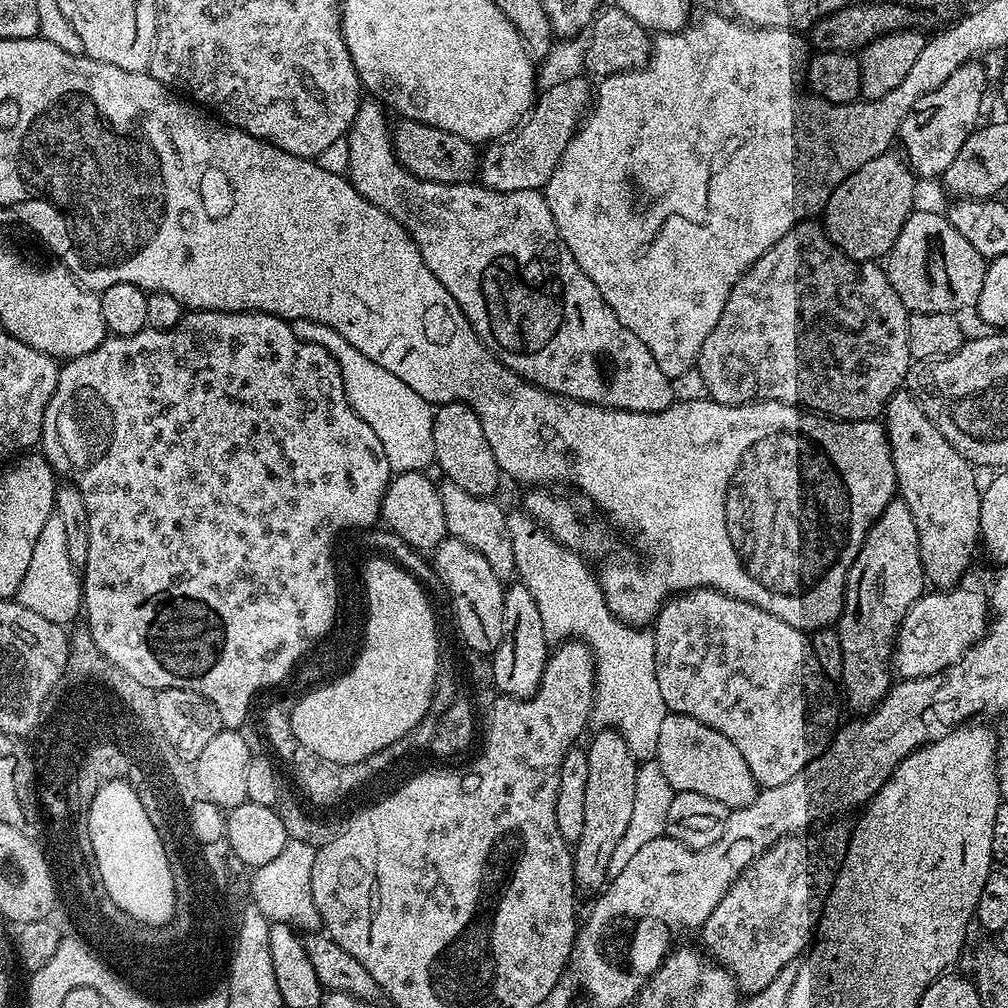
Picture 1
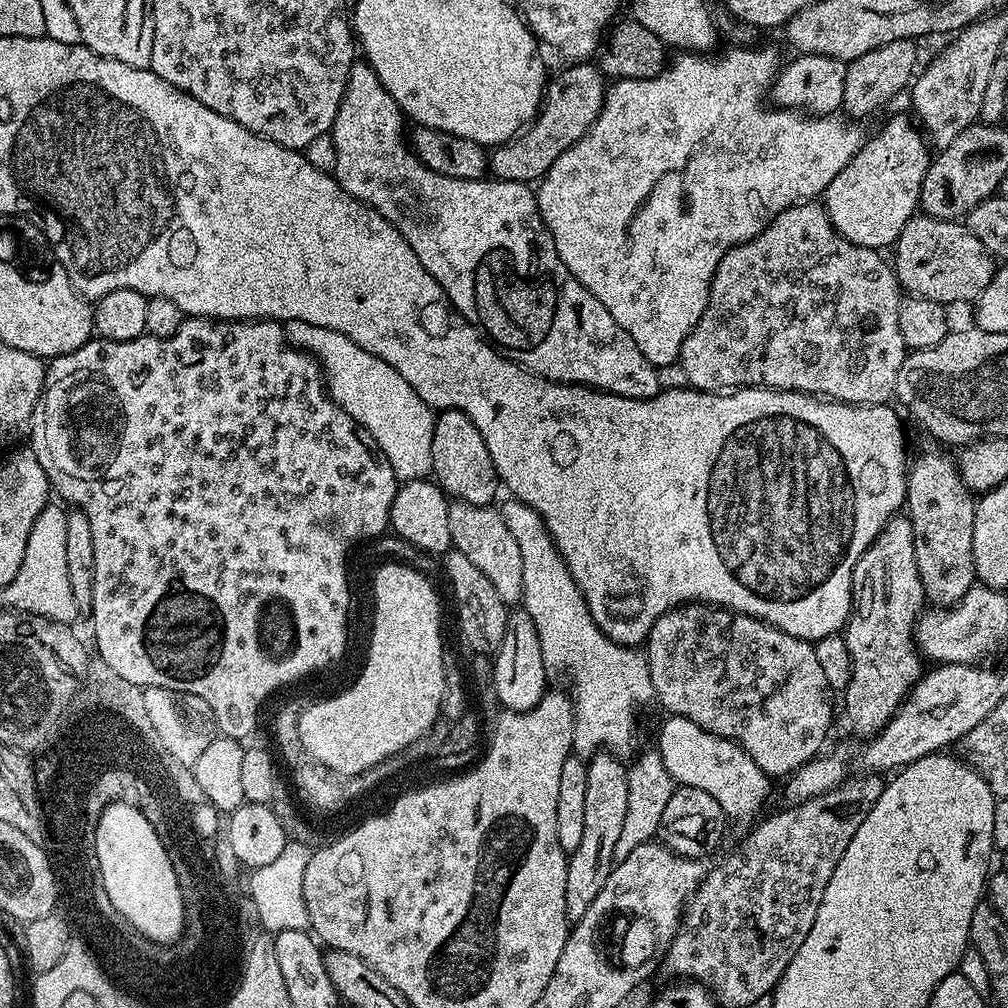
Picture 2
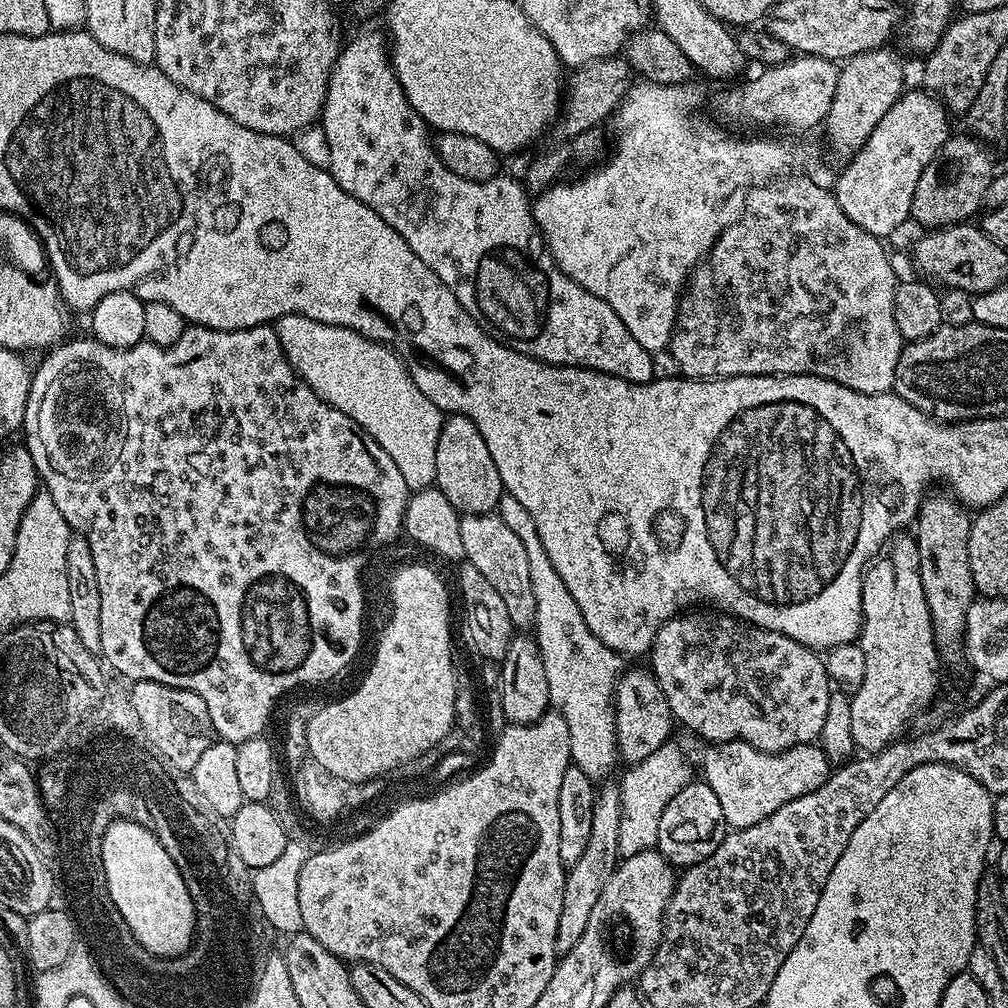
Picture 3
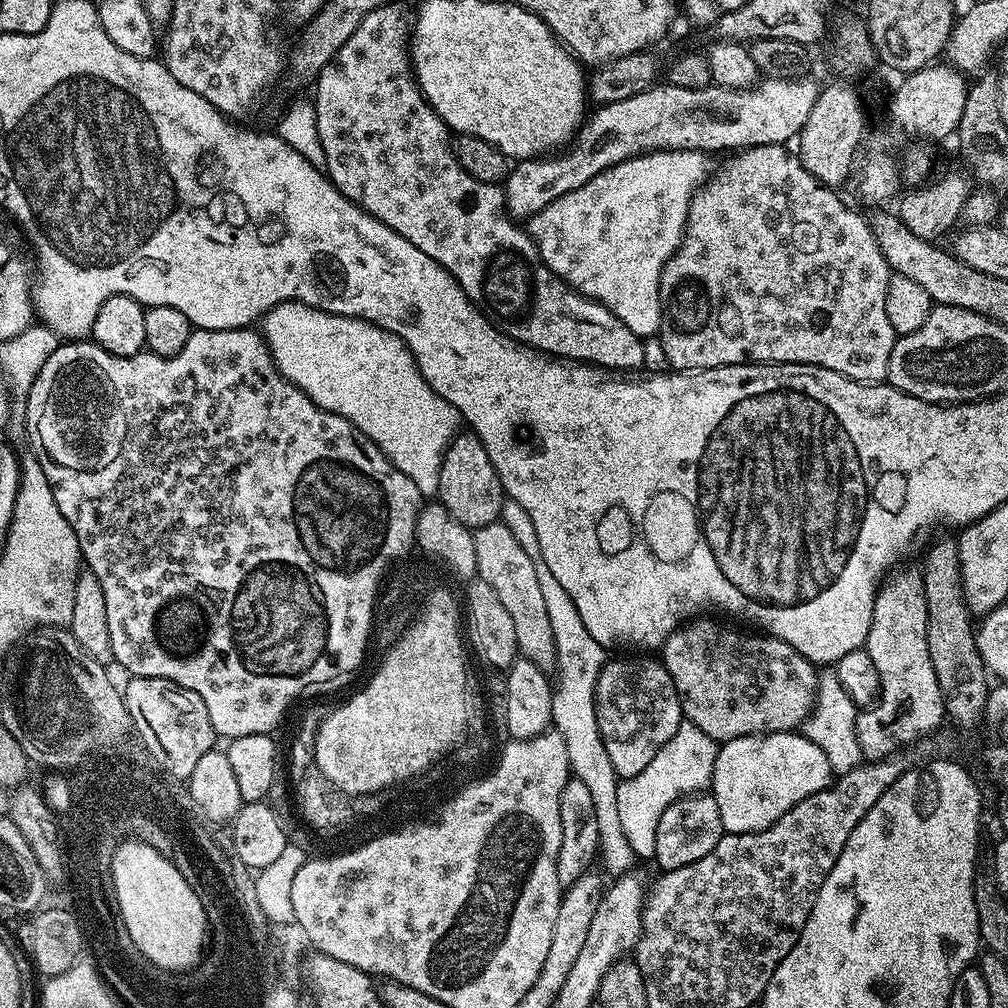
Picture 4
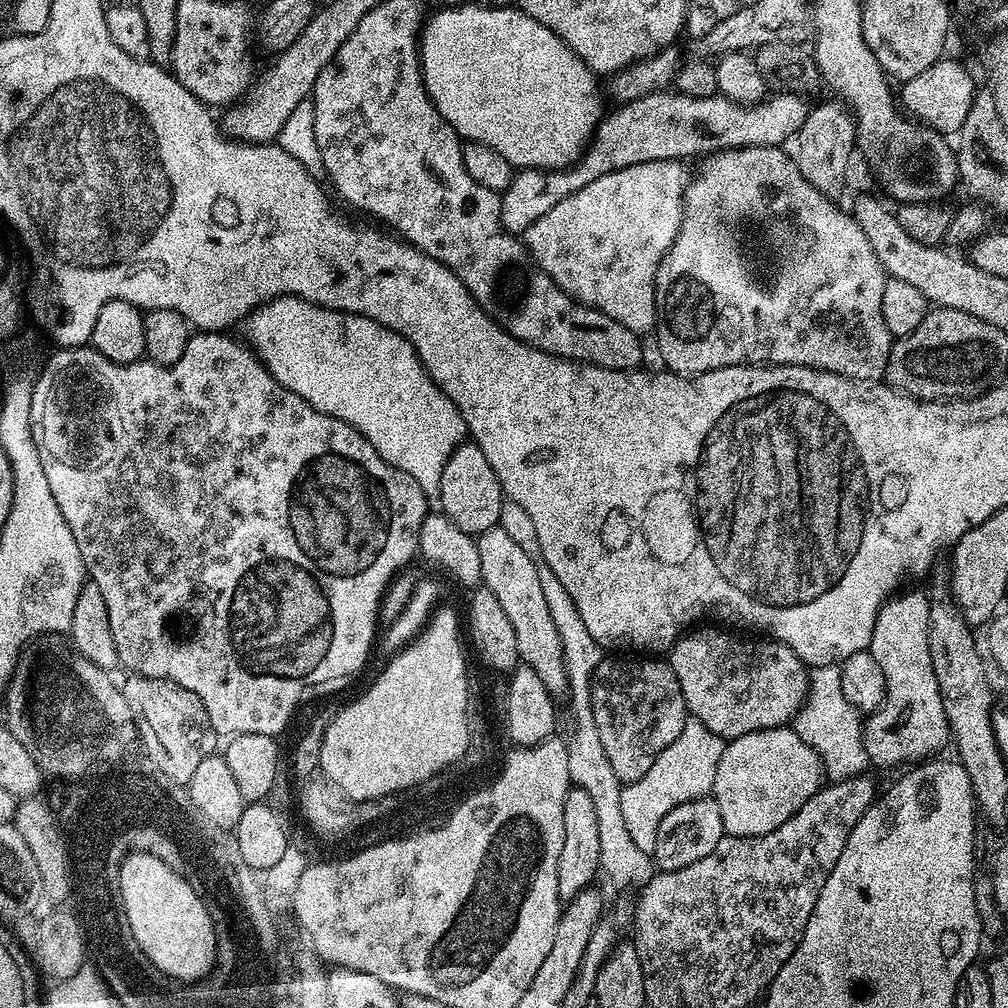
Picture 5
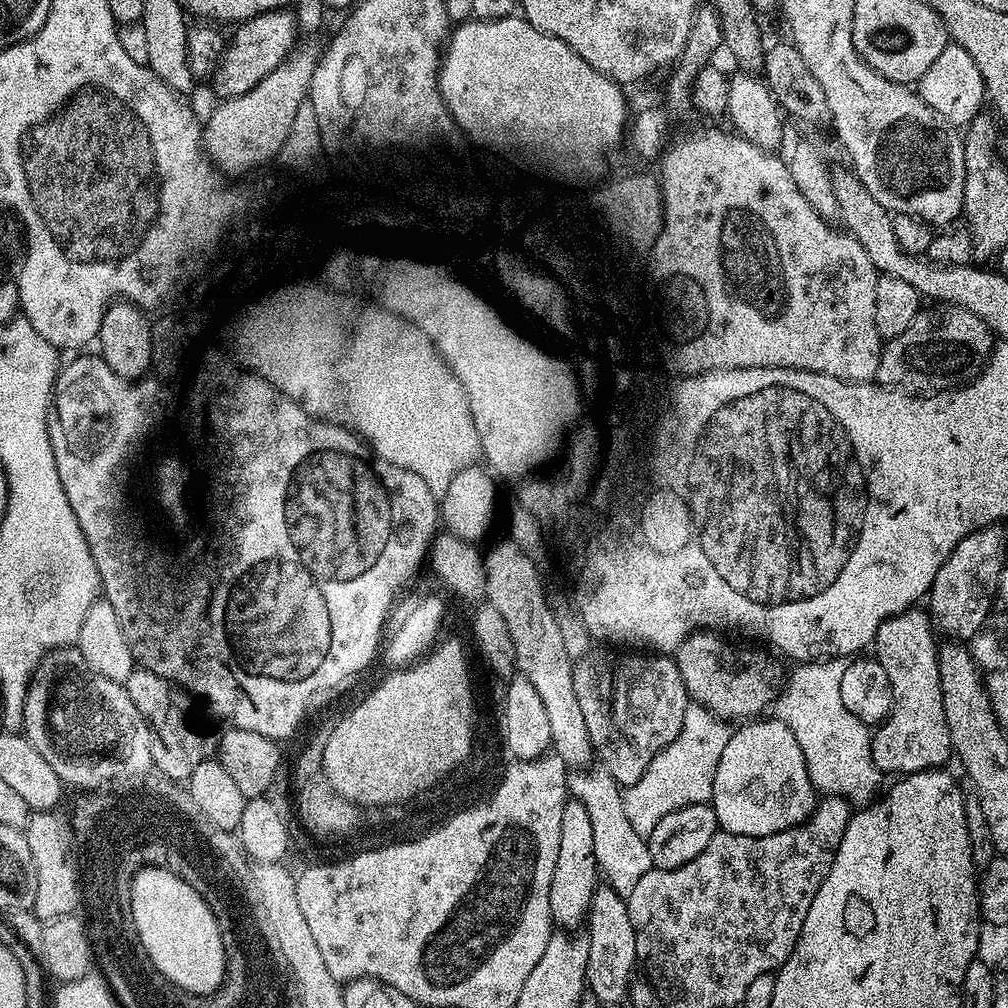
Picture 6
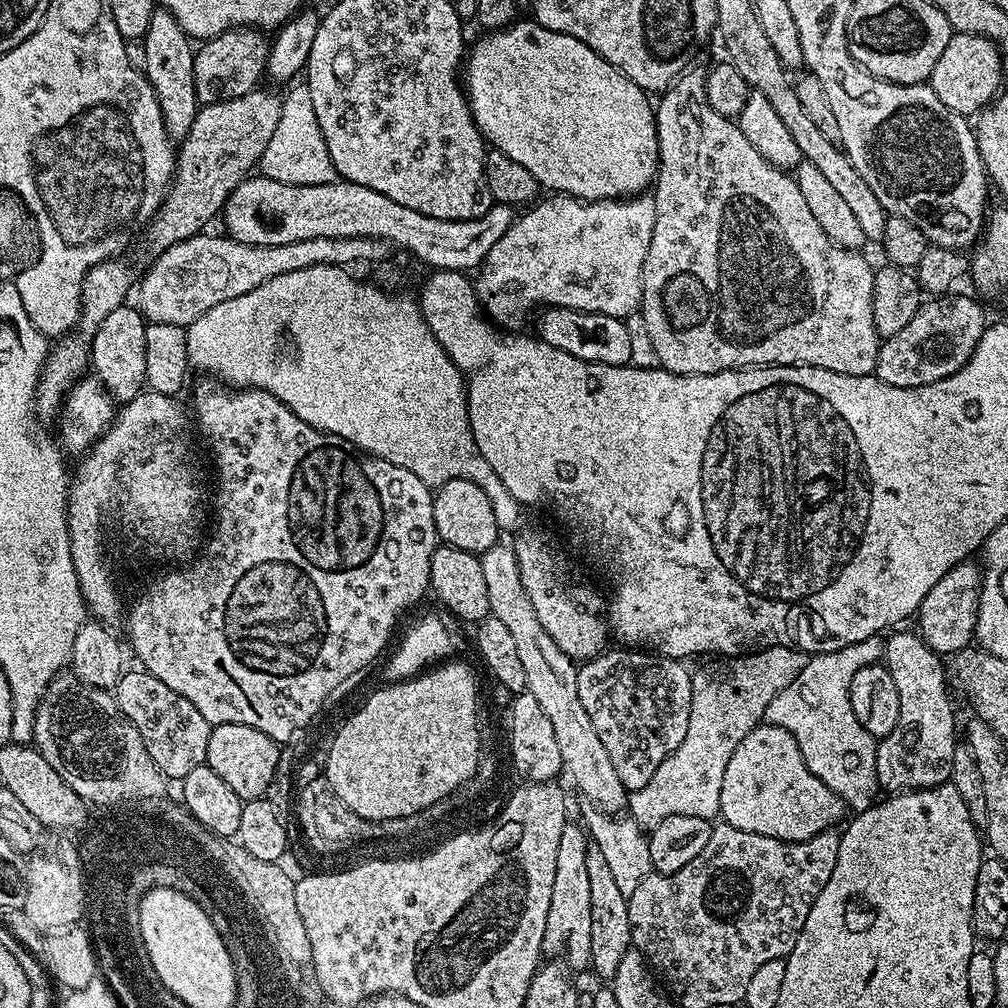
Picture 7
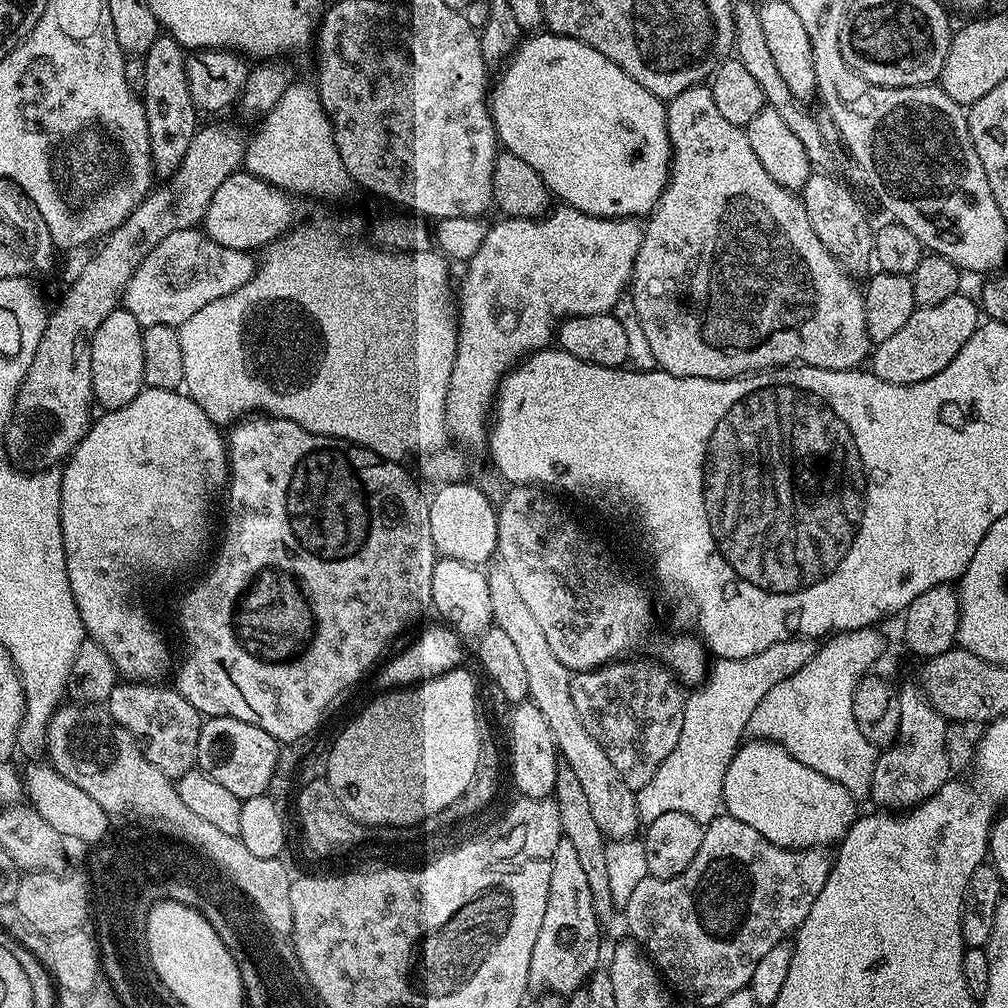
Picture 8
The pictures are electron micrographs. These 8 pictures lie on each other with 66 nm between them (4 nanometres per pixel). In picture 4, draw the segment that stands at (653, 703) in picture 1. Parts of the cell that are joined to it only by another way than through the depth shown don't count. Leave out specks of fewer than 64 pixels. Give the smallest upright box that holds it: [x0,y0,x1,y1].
[502,503,638,878]

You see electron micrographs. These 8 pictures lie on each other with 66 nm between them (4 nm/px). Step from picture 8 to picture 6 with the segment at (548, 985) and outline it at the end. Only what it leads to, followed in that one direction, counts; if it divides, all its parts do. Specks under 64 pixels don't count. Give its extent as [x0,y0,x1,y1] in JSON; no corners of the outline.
[550,799,597,930]

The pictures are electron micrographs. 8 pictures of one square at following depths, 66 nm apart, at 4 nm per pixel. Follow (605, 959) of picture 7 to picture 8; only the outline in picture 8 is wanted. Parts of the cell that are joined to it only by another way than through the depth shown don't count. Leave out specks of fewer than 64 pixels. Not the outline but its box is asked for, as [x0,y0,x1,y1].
[554,762,614,921]

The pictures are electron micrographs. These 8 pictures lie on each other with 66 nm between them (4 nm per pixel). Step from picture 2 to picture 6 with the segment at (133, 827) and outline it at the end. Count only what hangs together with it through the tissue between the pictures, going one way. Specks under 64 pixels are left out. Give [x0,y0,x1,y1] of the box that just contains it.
[132,866,222,998]

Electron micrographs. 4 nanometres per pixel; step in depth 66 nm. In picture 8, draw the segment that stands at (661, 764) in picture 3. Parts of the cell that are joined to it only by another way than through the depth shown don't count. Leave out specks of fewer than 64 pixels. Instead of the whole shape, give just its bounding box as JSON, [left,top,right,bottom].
[636,638,817,825]

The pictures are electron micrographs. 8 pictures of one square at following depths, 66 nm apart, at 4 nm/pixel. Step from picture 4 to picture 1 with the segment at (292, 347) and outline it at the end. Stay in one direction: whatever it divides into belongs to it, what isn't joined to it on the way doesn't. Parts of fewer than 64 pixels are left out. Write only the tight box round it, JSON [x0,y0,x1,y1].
[291,320,434,473]

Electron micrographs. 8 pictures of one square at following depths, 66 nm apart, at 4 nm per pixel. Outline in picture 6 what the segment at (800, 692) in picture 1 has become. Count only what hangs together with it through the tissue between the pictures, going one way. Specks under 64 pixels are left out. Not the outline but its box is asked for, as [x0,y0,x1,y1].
[674,630,782,722]

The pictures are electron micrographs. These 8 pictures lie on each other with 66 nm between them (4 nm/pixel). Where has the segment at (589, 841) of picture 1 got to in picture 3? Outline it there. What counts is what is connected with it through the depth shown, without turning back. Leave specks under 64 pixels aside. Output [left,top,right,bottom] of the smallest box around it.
[556,783,622,954]

